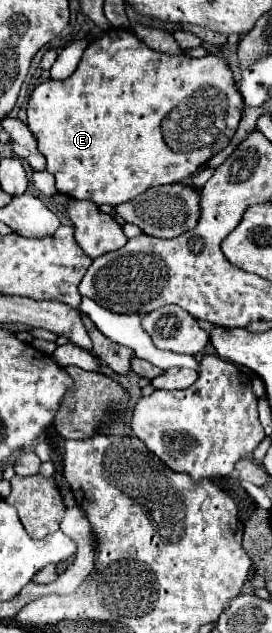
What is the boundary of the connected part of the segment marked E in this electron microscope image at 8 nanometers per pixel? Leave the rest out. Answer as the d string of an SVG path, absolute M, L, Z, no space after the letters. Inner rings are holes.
M110 29L108 33L102 35L102 39L92 41L88 45L88 49L82 55L82 61L78 63L78 69L68 79L64 79L64 81L48 79L48 81L40 83L32 91L26 111L28 111L28 127L30 127L30 131L38 139L40 153L46 157L46 171L56 177L56 189L60 193L64 193L64 195L74 197L74 199L88 199L88 201L94 201L98 205L102 205L102 203L120 205L120 203L126 203L126 201L134 199L136 195L144 193L150 187L164 185L164 183L178 183L178 181L184 181L186 177L194 175L200 165L208 163L208 159L212 155L220 153L230 143L230 139L234 137L234 133L238 129L238 123L240 123L240 117L242 117L242 109L244 109L242 95L238 93L236 83L234 83L234 77L232 77L232 71L230 71L228 63L222 57L218 57L218 55L206 55L206 57L194 59L194 57L180 57L180 55L164 55L164 53L158 53L158 51L150 49L132 31L126 31L126 29ZM162 125L168 125L170 129L172 129L172 125L178 125L176 135L174 135L174 131L172 133L164 133L162 131Z

